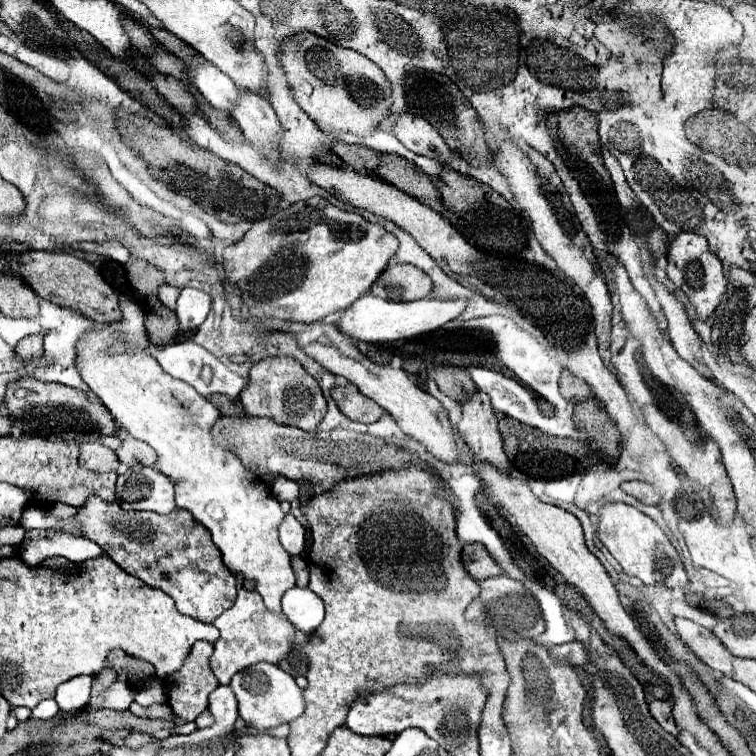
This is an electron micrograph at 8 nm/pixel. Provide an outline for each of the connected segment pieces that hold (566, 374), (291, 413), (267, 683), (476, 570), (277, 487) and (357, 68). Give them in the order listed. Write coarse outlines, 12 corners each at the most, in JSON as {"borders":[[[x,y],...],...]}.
{"borders":[[[562,371],[560,393],[576,403],[592,391],[580,377]],[[294,357],[252,365],[246,415],[314,431],[326,413],[318,381]],[[278,665],[232,677],[240,717],[256,729],[304,713],[302,689]],[[480,543],[462,551],[468,573],[478,581],[502,575],[500,565]],[[278,475],[272,493],[278,501],[294,501],[298,483]],[[302,31],[280,45],[296,103],[322,131],[390,115],[384,71]]]}

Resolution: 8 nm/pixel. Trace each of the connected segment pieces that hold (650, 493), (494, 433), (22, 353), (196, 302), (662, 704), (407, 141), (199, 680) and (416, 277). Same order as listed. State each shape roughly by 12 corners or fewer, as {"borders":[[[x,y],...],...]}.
{"borders":[[[644,481],[620,485],[646,505],[658,505],[660,495]],[[486,393],[462,403],[458,431],[480,459],[504,465]],[[44,331],[24,337],[16,355],[30,361],[44,353]],[[182,289],[176,301],[180,331],[192,331],[210,313],[210,295]],[[650,701],[650,711],[660,725],[678,735],[670,701]],[[400,113],[394,135],[414,153],[444,163],[450,149],[424,119]],[[196,641],[166,677],[168,703],[184,721],[208,709],[220,685],[210,669],[214,645]],[[390,265],[370,293],[416,301],[432,279],[414,265]]]}

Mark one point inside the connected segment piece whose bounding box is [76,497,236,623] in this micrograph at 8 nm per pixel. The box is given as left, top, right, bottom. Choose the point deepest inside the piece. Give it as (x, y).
(169, 552)

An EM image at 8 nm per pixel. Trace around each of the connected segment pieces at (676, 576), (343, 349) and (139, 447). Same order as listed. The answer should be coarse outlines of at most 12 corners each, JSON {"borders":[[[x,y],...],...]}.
{"borders":[[[632,505],[600,509],[598,539],[644,585],[688,585],[670,537]],[[290,323],[300,349],[346,377],[454,463],[454,427],[404,369],[378,365],[336,325]],[[132,437],[122,441],[116,455],[128,467],[154,467],[156,453]]]}

